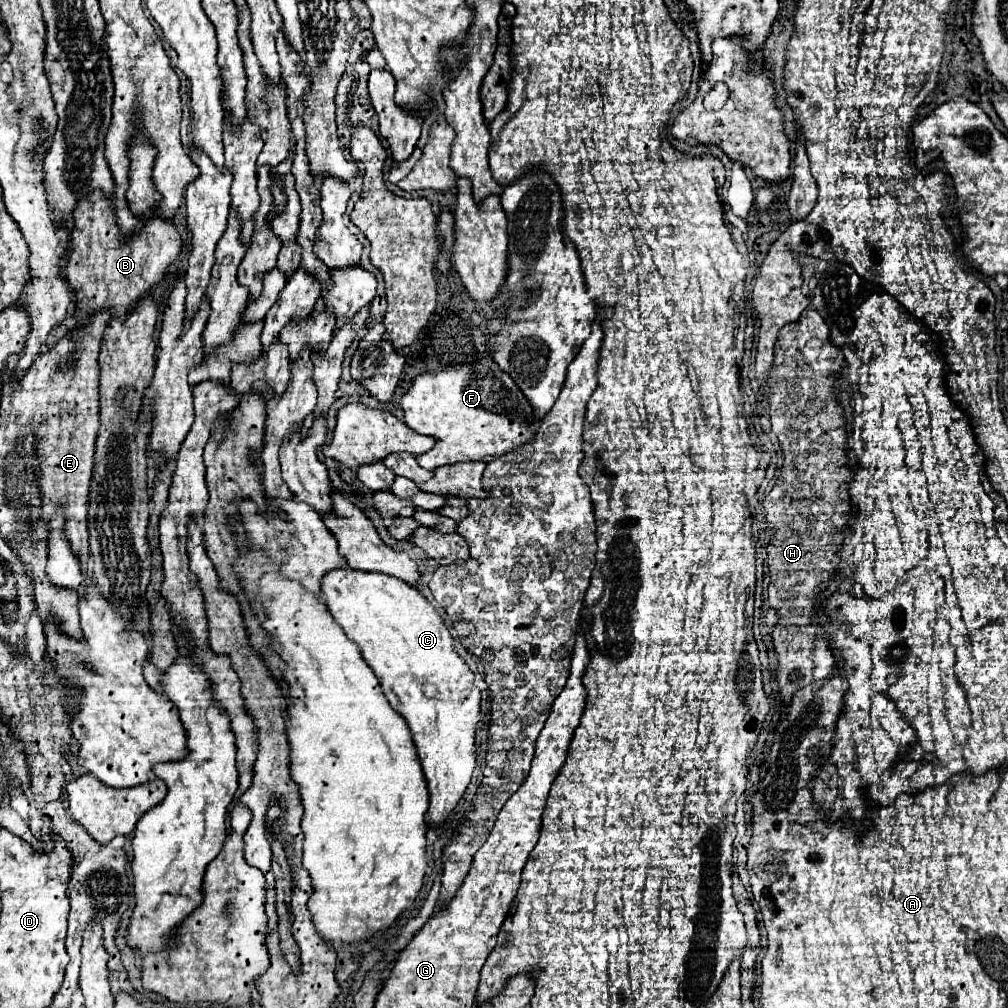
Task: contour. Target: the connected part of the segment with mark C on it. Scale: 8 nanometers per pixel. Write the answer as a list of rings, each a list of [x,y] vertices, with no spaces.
[[[350,567],[334,569],[334,573],[322,579],[322,599],[336,623],[344,629],[346,637],[360,647],[360,653],[378,677],[382,693],[388,699],[390,707],[404,717],[412,733],[430,791],[430,807],[426,813],[428,823],[432,827],[442,825],[456,803],[462,799],[472,779],[476,763],[474,731],[480,719],[480,691],[474,685],[474,673],[456,653],[456,639],[444,625],[442,617],[434,611],[434,607],[418,593],[418,589],[392,575],[358,573]]]

